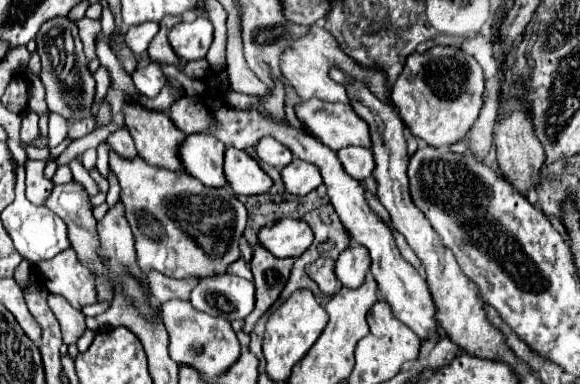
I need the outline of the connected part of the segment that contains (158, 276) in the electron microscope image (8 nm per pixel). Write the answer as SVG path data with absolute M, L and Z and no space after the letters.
M151 270L147 274L149 280L149 290L151 296L157 302L165 302L165 300L187 300L187 294L191 294L191 288L195 288L195 280L197 278L185 278L185 280L175 280L175 278L167 278L161 272Z

